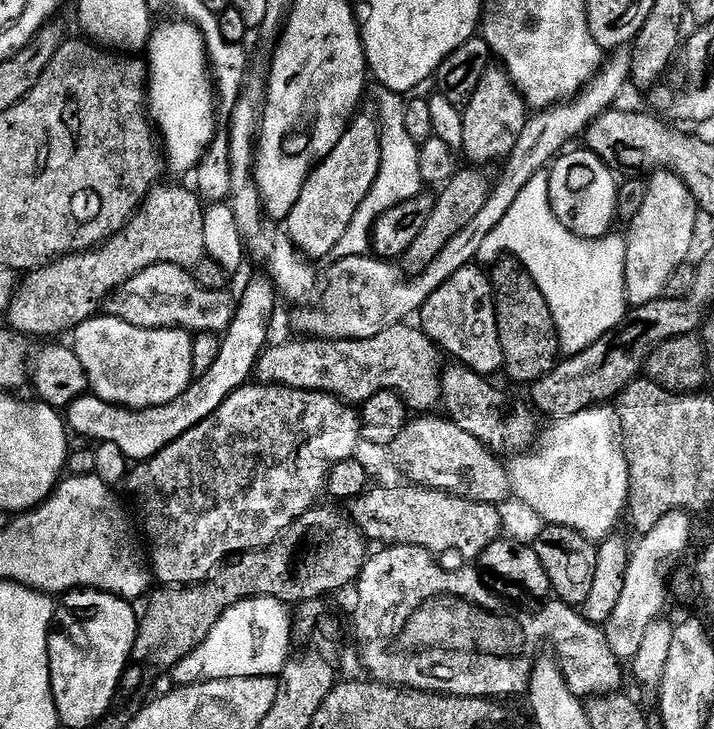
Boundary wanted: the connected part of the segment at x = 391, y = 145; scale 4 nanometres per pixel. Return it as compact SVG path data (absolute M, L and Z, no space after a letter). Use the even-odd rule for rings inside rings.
M380 90L377 91L377 93L377 113L375 112L375 115L378 117L380 126L380 143L378 145L380 160L378 156L375 180L371 181L368 192L364 196L364 201L358 206L354 216L350 218L350 224L346 226L346 230L340 235L340 240L335 246L335 255L345 256L345 258L365 255L372 246L372 227L375 226L376 219L382 214L389 212L391 208L396 208L398 205L406 203L410 198L421 195L422 192L422 181L420 178L420 144L414 138L410 138L410 132L406 130L405 97L387 90Z

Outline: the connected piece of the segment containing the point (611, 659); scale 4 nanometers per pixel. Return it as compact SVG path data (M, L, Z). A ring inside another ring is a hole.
M555 598L545 601L544 609L522 626L530 642L549 640L556 647L555 659L560 665L572 693L581 698L608 696L624 688L624 668L607 641L605 629L591 624L582 611Z

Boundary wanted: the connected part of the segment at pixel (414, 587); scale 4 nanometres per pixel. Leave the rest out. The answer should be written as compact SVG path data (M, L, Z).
M397 544L381 547L367 557L354 586L356 597L354 604L359 606L365 616L377 609L401 609L420 606L428 599L444 592L444 582L450 575L436 566L435 553L424 547L412 547L409 544Z

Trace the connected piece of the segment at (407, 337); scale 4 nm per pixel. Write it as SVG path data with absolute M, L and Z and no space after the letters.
M408 322L395 324L393 328L382 330L382 334L365 340L296 338L300 340L288 340L285 344L273 343L260 353L260 359L256 361L255 379L260 379L261 385L264 386L276 384L283 388L297 388L307 392L328 392L353 406L363 404L379 392L396 392L413 413L431 413L432 407L441 403L441 353L426 332L416 326L411 328L410 325Z

